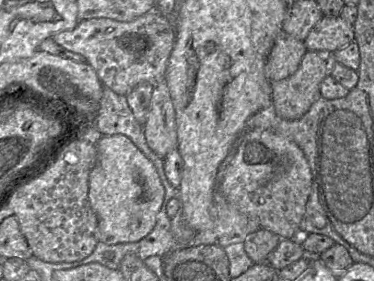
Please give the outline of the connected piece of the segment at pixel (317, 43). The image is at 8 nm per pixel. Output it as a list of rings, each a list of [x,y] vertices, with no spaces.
[[[323,16],[309,31],[304,45],[308,51],[335,52],[354,40],[353,25],[340,16]]]

